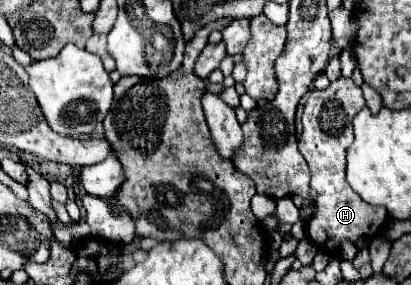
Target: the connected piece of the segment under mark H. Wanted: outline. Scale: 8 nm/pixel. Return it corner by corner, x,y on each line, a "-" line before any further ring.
339,77
327,89
313,89
303,107
303,133
299,137
299,151
311,169
311,189
317,191
315,213
307,223
309,239
325,247
329,253
341,247
343,239
357,241
359,237
375,237
387,221
387,209
365,203
345,179
345,155
353,141
353,115
365,107
361,87
353,79

